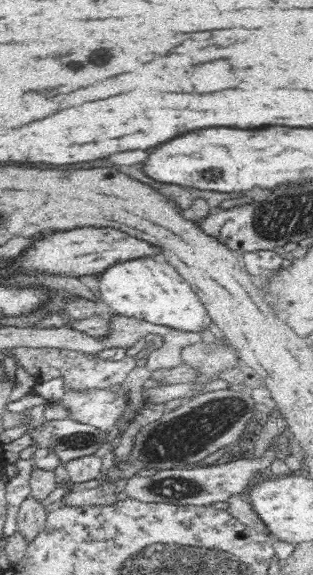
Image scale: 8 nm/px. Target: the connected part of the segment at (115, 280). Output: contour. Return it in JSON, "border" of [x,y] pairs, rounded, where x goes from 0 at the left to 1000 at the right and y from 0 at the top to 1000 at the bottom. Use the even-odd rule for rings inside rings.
{"border":[[[457,445],[367,456],[307,477],[307,520],[342,527],[374,546],[585,576],[658,576],[674,557],[649,525],[521,447]]]}

